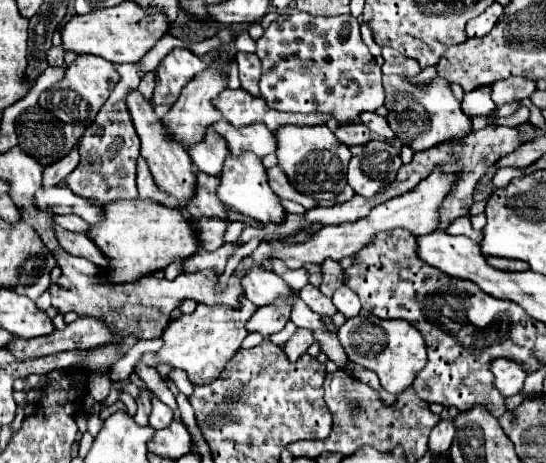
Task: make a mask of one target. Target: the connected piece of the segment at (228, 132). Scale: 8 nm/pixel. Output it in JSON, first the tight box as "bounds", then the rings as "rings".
{"bounds":[212,121,276,157],"rings":[[[218,121],[212,125],[216,133],[220,133],[232,151],[232,155],[240,155],[244,151],[252,151],[258,157],[266,157],[276,151],[276,137],[264,123],[252,123],[242,129],[232,127],[228,121]]]}

